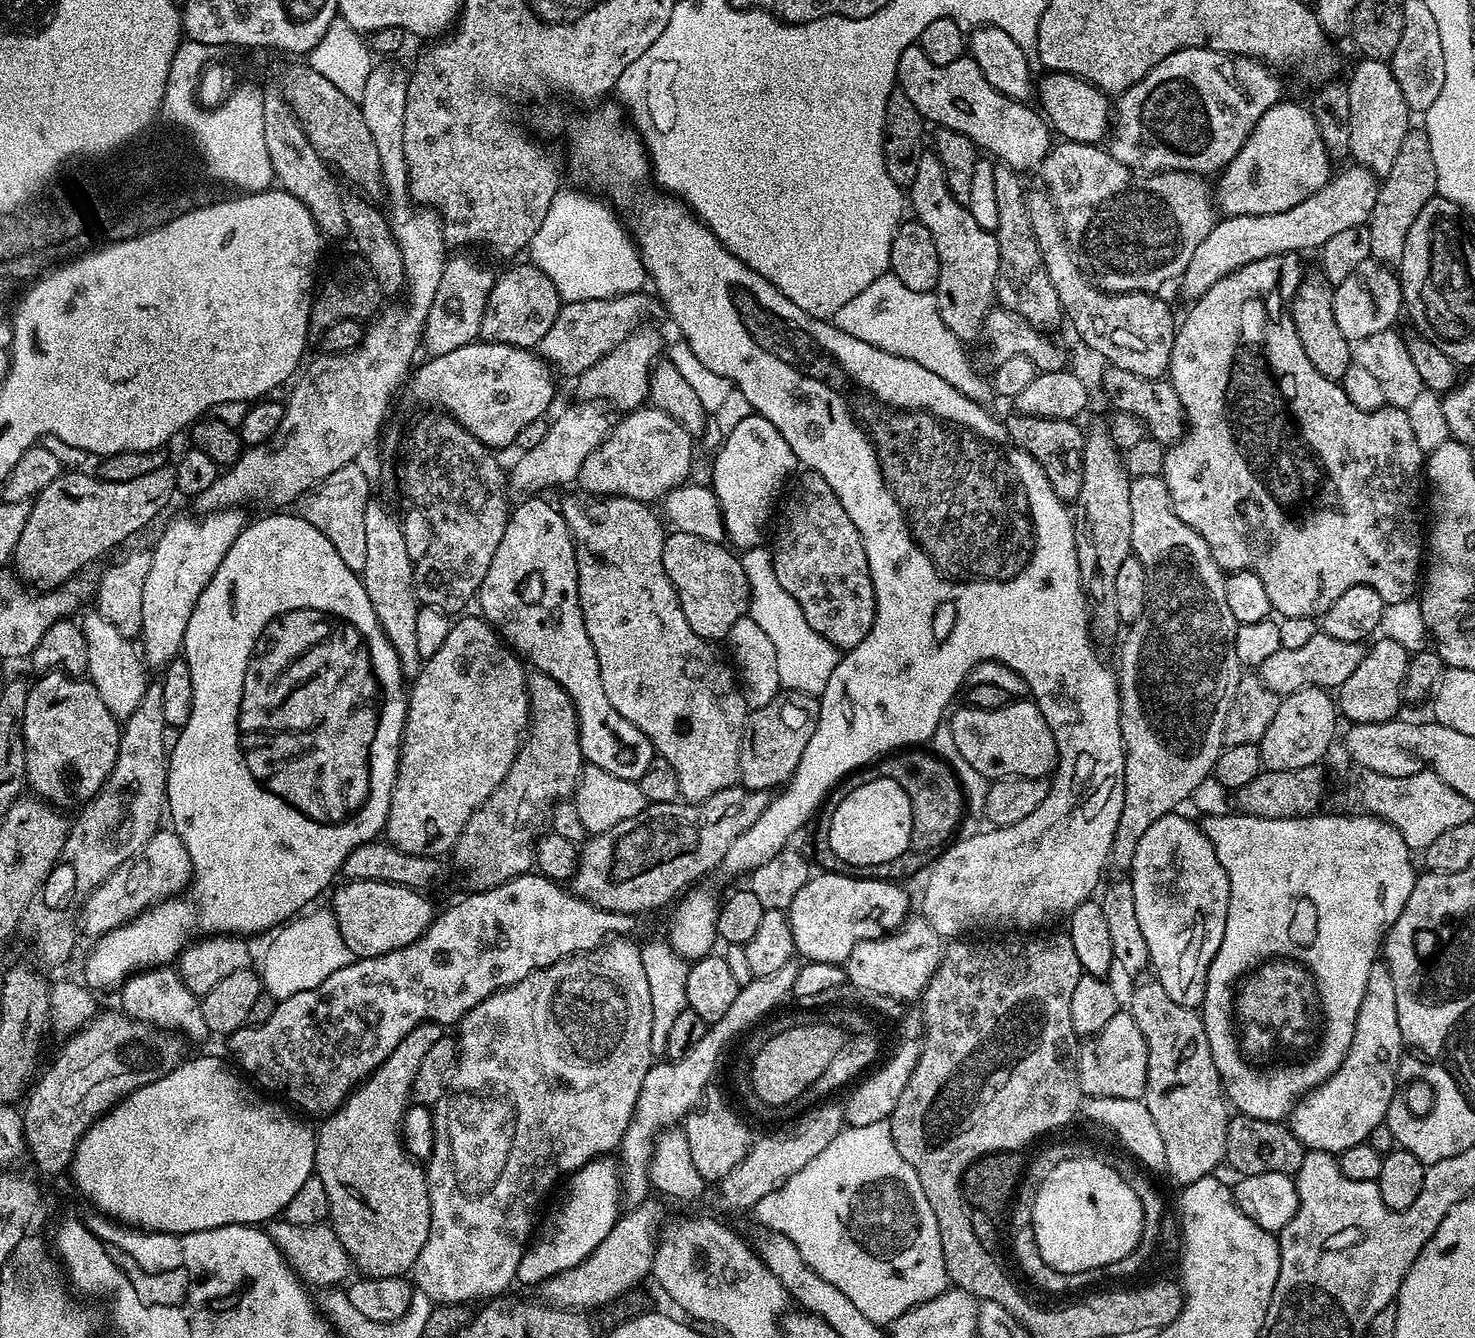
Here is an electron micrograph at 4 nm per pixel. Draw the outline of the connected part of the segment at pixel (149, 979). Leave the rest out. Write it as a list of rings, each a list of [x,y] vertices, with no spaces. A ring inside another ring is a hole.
[[[153,966],[137,971],[124,981],[119,992],[119,1007],[135,1020],[146,1020],[149,1024],[157,1024],[160,1028],[179,1032],[181,1037],[189,1041],[200,1040],[203,1036],[209,1035],[206,1018],[202,1018],[201,997],[186,990],[186,982],[182,982],[180,973],[175,967]]]

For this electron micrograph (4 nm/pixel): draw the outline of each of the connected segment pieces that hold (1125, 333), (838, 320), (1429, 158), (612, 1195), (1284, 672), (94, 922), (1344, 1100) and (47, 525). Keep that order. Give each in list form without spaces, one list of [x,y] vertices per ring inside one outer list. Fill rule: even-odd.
[[[1039,191],[1027,193],[1026,210],[1034,226],[1034,238],[1040,247],[1042,262],[1046,262],[1050,282],[1054,282],[1054,290],[1058,290],[1067,323],[1072,323],[1081,342],[1093,348],[1098,355],[1105,356],[1111,367],[1130,370],[1130,374],[1138,374],[1142,378],[1163,377],[1168,370],[1178,327],[1177,317],[1172,317],[1171,306],[1151,292],[1105,292],[1097,287],[1074,259],[1064,239],[1064,230],[1052,205],[1051,195],[1047,191]]]
[[[889,270],[874,278],[862,294],[850,298],[850,302],[846,302],[846,306],[835,312],[830,320],[838,330],[850,334],[850,338],[858,338],[858,342],[866,342],[898,358],[918,362],[918,366],[938,374],[942,382],[950,382],[950,386],[954,386],[958,394],[970,398],[970,402],[987,409],[993,407],[992,403],[997,403],[998,397],[991,379],[972,369],[972,362],[964,349],[967,348],[965,341],[954,335],[946,322],[942,322],[935,292],[910,290],[910,286],[903,284]]]
[[[1410,130],[1406,138],[1402,138],[1402,150],[1398,150],[1398,158],[1394,158],[1390,174],[1383,177],[1379,185],[1374,210],[1368,219],[1371,259],[1379,260],[1385,266],[1399,265],[1406,246],[1406,234],[1410,234],[1414,218],[1422,214],[1422,206],[1426,206],[1426,202],[1430,202],[1435,195],[1436,171],[1434,154],[1430,154],[1430,138],[1423,130]]]
[[[597,1158],[572,1173],[572,1185],[564,1200],[548,1216],[548,1224],[539,1225],[530,1246],[525,1247],[518,1262],[516,1280],[528,1284],[533,1280],[536,1286],[559,1272],[578,1266],[610,1234],[622,1215],[621,1169],[612,1158]],[[540,1232],[540,1233],[539,1233]],[[536,1240],[536,1241],[535,1241]]]
[[[1319,630],[1303,647],[1280,648],[1274,654],[1270,654],[1260,665],[1258,675],[1263,684],[1279,696],[1304,688],[1322,687],[1326,690],[1336,690],[1342,682],[1346,682],[1350,674],[1354,674],[1354,669],[1364,657],[1365,651],[1363,645],[1333,638]]]
[[[158,830],[142,846],[138,855],[132,857],[106,882],[102,882],[94,891],[87,893],[83,899],[84,909],[78,914],[79,923],[82,925],[82,932],[91,938],[99,938],[107,934],[110,930],[120,927],[121,924],[129,923],[141,912],[149,911],[159,900],[168,900],[171,896],[176,896],[184,887],[189,887],[194,873],[190,854],[182,842],[182,838],[175,830]],[[84,923],[84,926],[83,926]]]
[[[1377,962],[1370,970],[1366,994],[1362,998],[1362,1006],[1358,1010],[1358,1018],[1354,1026],[1352,1047],[1349,1048],[1342,1066],[1329,1080],[1301,1096],[1291,1110],[1291,1130],[1304,1143],[1305,1149],[1314,1152],[1342,1153],[1350,1146],[1365,1143],[1370,1130],[1387,1121],[1388,1107],[1398,1091],[1396,1071],[1399,1068],[1401,1071],[1402,1068],[1400,1052],[1402,1053],[1403,1048],[1402,1034],[1398,1030],[1398,1005],[1394,1003],[1394,978],[1390,976],[1387,964]]]
[[[172,466],[142,474],[142,478],[133,478],[130,482],[110,482],[100,479],[96,474],[87,476],[84,472],[61,471],[60,476],[54,478],[54,482],[50,482],[50,486],[46,486],[46,490],[39,492],[31,501],[32,509],[14,553],[15,571],[21,581],[29,585],[44,590],[58,586],[80,574],[87,564],[94,563],[103,552],[118,547],[123,540],[142,531],[176,495],[176,469]]]

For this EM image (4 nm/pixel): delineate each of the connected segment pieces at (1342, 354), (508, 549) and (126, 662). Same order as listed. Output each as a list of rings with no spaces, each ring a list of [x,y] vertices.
[[[1319,270],[1305,271],[1296,285],[1296,291],[1290,300],[1290,311],[1294,330],[1298,334],[1298,342],[1302,342],[1302,350],[1306,350],[1306,358],[1326,378],[1343,381],[1346,370],[1353,364],[1353,345],[1338,330],[1338,322],[1334,322],[1334,302],[1332,294],[1334,285]]]
[[[524,498],[509,515],[502,542],[498,542],[498,550],[494,550],[494,558],[478,593],[479,611],[529,665],[532,663],[531,667],[535,671],[545,672],[570,694],[574,710],[578,714],[580,745],[585,761],[623,780],[638,782],[653,760],[657,759],[656,747],[642,730],[638,730],[638,726],[634,726],[634,722],[626,722],[626,718],[622,718],[622,714],[618,714],[618,710],[610,706],[610,698],[606,698],[606,690],[602,690],[598,654],[594,654],[578,598],[576,542],[572,539],[572,530],[559,507],[540,499],[544,498]]]
[[[91,610],[79,621],[80,629],[84,632],[86,646],[88,647],[88,670],[87,679],[102,694],[102,702],[115,716],[117,721],[123,722],[128,716],[138,710],[138,704],[146,694],[150,683],[149,673],[146,671],[145,661],[142,659],[142,652],[136,648],[129,637],[118,632],[114,625],[99,610]]]

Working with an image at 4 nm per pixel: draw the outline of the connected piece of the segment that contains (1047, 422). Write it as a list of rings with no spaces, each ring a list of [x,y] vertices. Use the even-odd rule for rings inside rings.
[[[1012,414],[1006,420],[1009,438],[1019,448],[1026,450],[1026,454],[1030,454],[1030,458],[1034,458],[1038,466],[1042,466],[1052,487],[1052,495],[1065,502],[1074,502],[1078,498],[1078,490],[1082,490],[1086,432],[1078,425],[1076,420],[1055,420],[1019,414]]]

